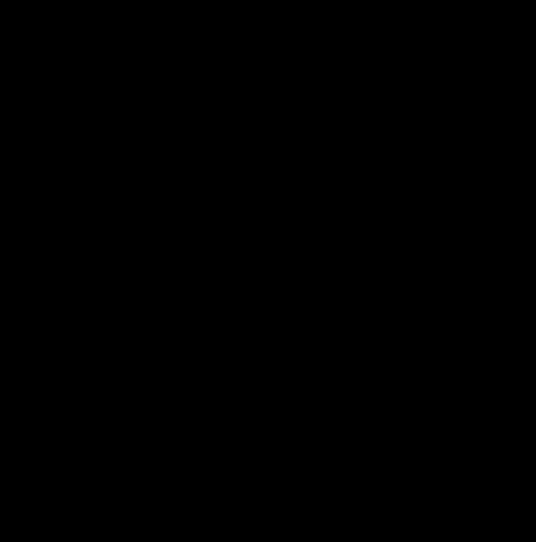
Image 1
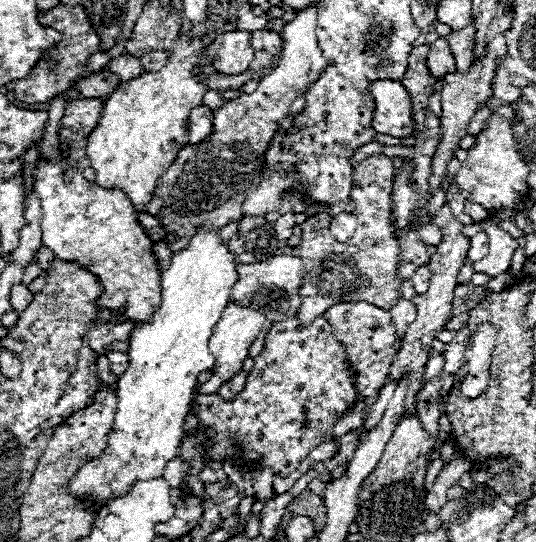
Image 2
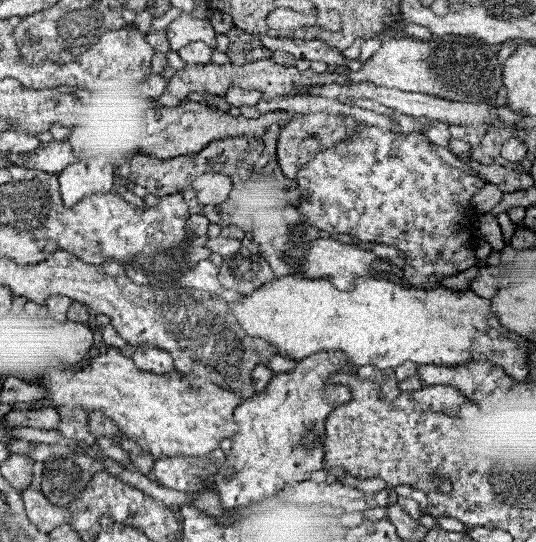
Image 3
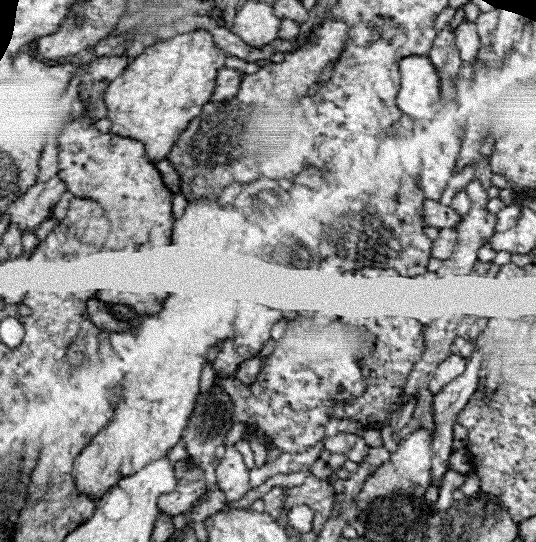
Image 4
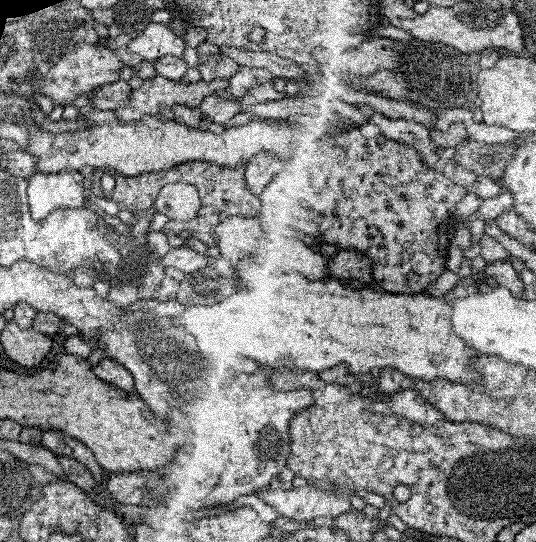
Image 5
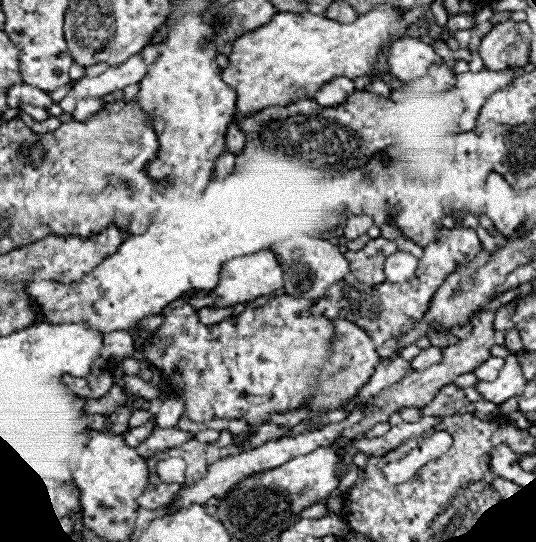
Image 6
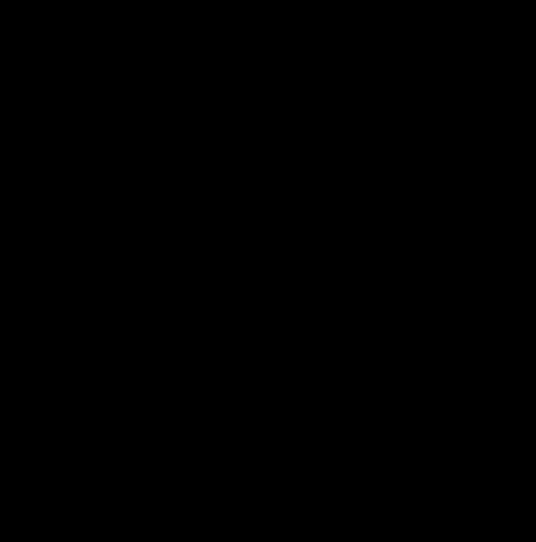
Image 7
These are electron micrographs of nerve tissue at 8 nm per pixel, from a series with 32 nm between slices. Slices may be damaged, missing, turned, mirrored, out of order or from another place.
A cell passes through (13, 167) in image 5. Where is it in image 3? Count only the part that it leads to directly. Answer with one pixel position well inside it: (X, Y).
(52, 157)

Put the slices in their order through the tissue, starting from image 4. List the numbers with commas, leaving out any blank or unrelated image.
4, 2, 6, 3, 5

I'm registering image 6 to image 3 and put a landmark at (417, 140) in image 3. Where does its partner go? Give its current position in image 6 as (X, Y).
(258, 423)

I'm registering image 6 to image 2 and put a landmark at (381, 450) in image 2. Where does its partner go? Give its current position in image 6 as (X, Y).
(283, 460)

